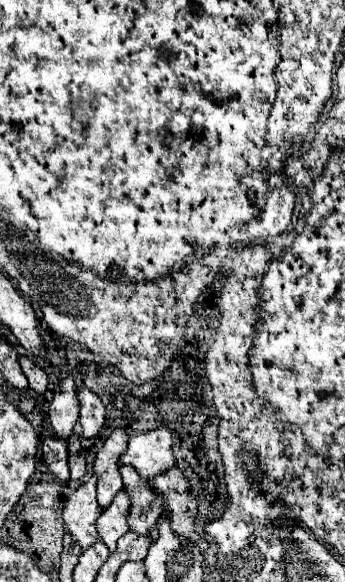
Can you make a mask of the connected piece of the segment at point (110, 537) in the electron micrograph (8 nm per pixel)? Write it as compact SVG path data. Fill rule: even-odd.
M124 490L118 492L116 498L112 500L112 504L104 510L104 514L96 522L98 536L110 548L110 552L116 550L118 538L130 530L130 526L128 526L130 504L132 504L132 500L130 500L128 492L124 492Z

